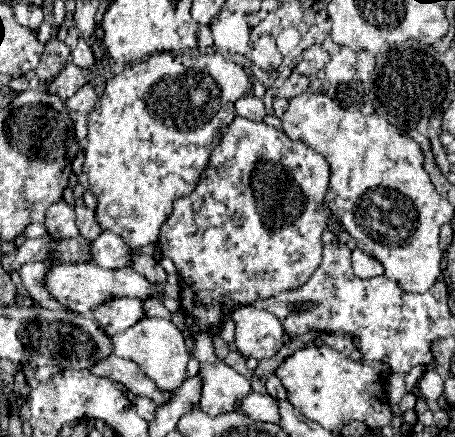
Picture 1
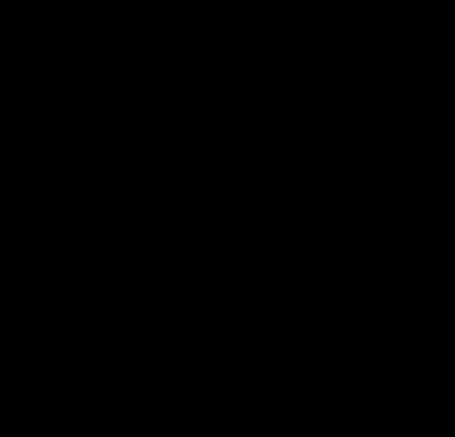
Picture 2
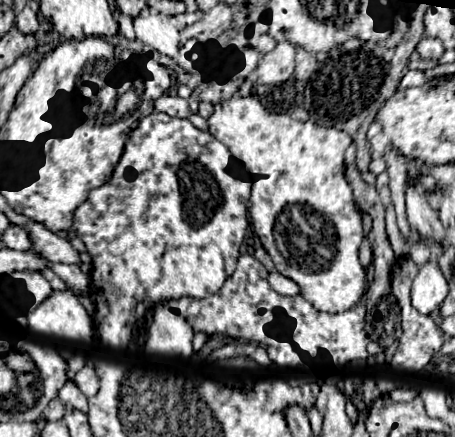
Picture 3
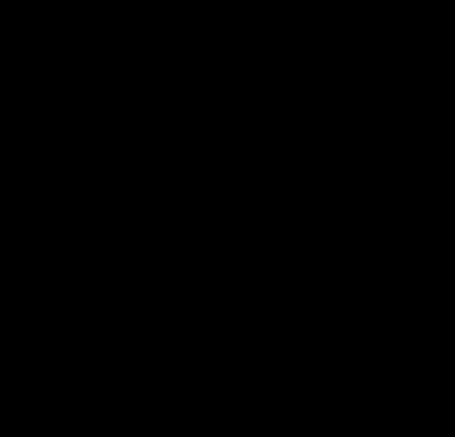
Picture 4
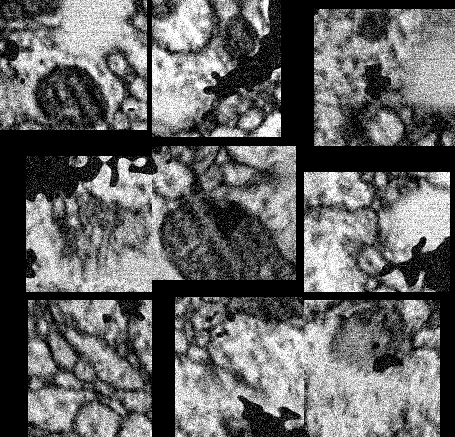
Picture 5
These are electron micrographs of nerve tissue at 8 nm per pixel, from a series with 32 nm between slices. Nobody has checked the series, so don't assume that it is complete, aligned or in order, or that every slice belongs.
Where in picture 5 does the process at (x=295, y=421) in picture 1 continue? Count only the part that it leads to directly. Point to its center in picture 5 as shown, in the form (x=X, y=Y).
(x=241, y=175)

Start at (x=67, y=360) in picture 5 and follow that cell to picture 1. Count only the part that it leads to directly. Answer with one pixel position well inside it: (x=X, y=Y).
(x=87, y=223)

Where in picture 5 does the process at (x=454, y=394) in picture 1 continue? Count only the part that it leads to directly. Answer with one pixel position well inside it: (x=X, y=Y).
(x=251, y=119)

